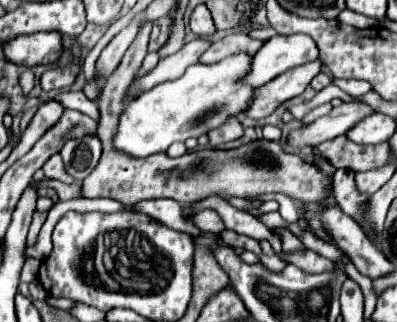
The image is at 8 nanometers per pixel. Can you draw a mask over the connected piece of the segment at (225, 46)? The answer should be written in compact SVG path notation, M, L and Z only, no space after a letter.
M228 34L224 36L222 40L214 42L202 56L200 56L200 62L204 64L214 64L214 62L220 62L222 58L234 54L234 52L252 52L256 54L258 50L262 48L262 42L260 40L254 40L250 38L248 34Z

